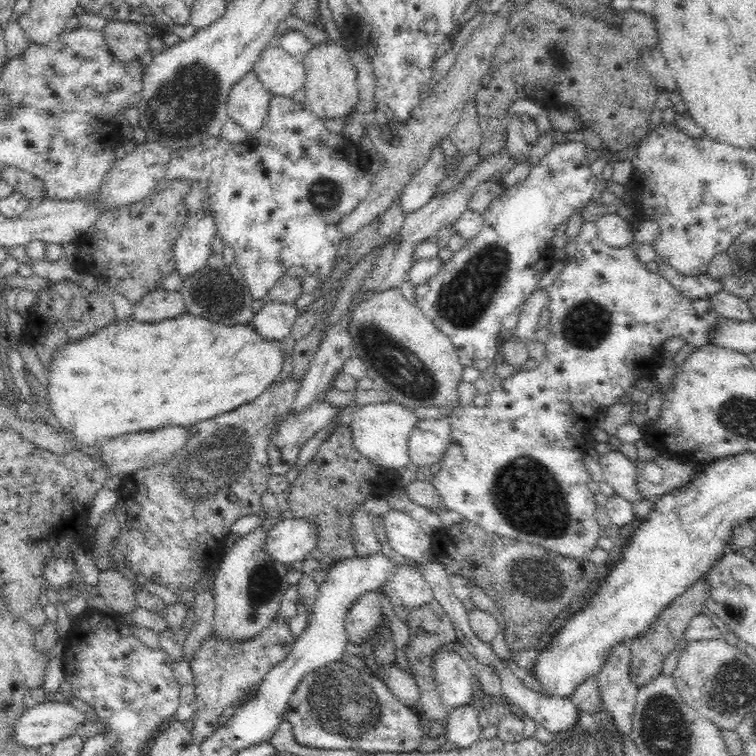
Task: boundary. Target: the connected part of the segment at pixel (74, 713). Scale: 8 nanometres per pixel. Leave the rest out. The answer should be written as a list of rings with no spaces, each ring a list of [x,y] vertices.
[[[49,701],[27,708],[12,726],[12,743],[39,748],[76,733],[84,725],[84,714],[66,702]]]

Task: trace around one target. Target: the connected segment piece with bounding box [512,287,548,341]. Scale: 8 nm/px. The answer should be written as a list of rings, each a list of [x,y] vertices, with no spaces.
[[[536,288],[528,294],[518,310],[517,327],[512,330],[513,338],[528,341],[535,337],[535,328],[542,309],[548,304],[548,293],[545,288]]]

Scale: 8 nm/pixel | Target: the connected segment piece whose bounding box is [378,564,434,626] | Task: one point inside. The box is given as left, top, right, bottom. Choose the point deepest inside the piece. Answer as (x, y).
(406, 589)

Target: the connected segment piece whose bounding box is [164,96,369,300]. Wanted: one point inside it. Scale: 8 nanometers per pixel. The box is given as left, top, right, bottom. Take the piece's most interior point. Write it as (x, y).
(280, 205)

